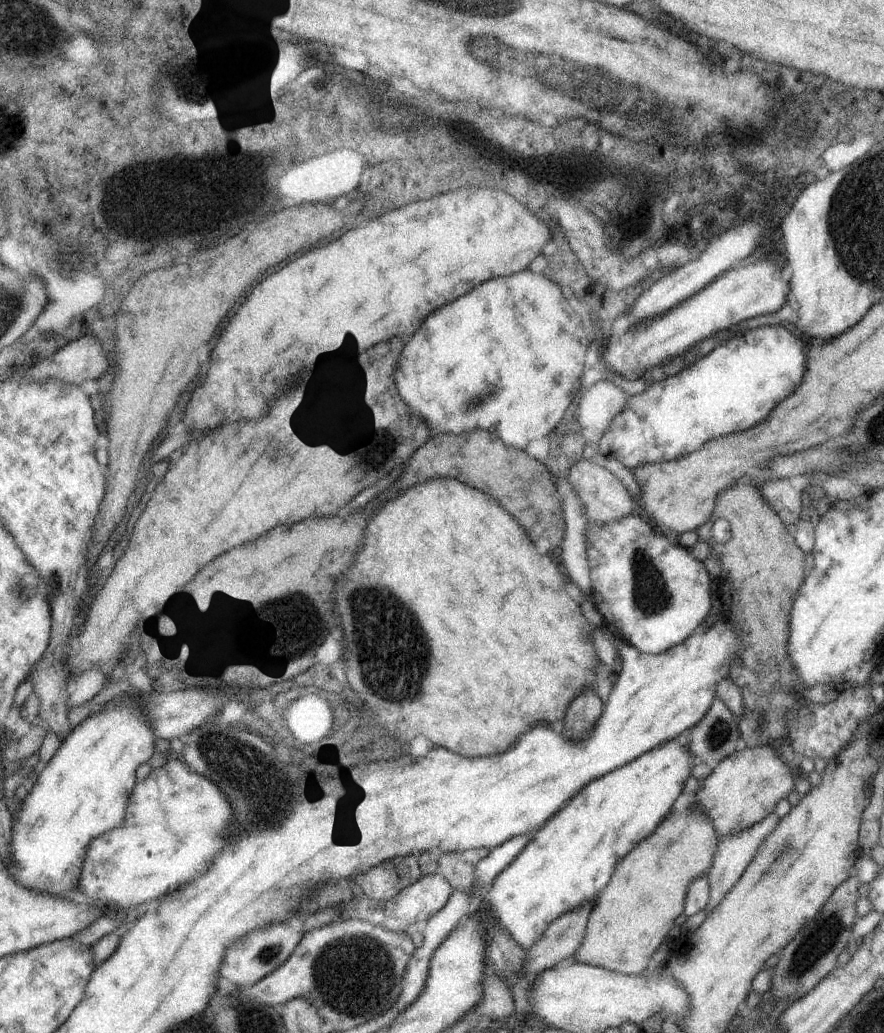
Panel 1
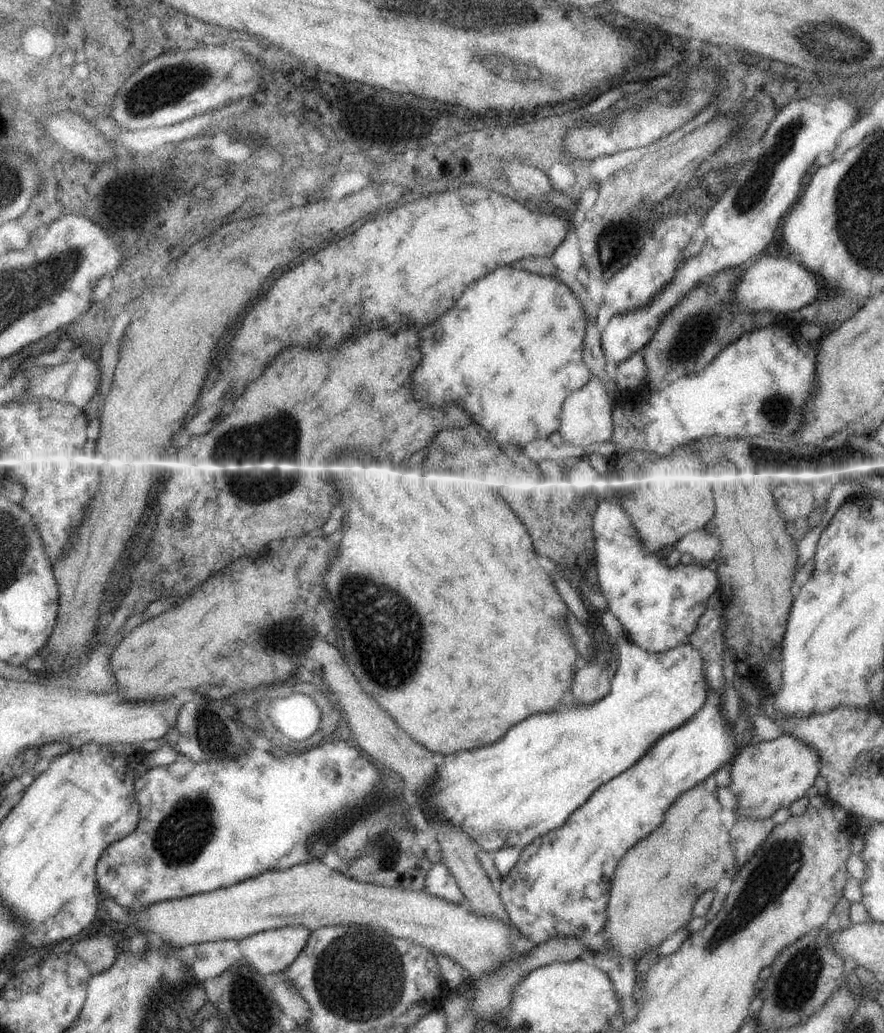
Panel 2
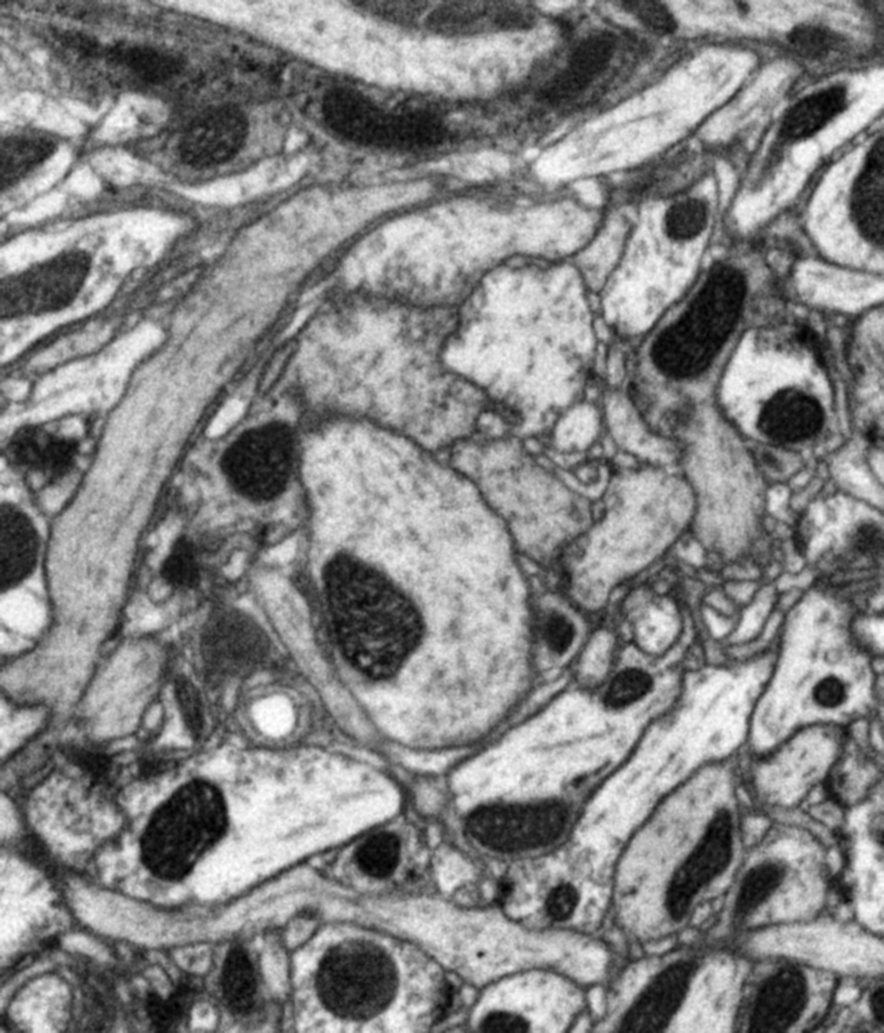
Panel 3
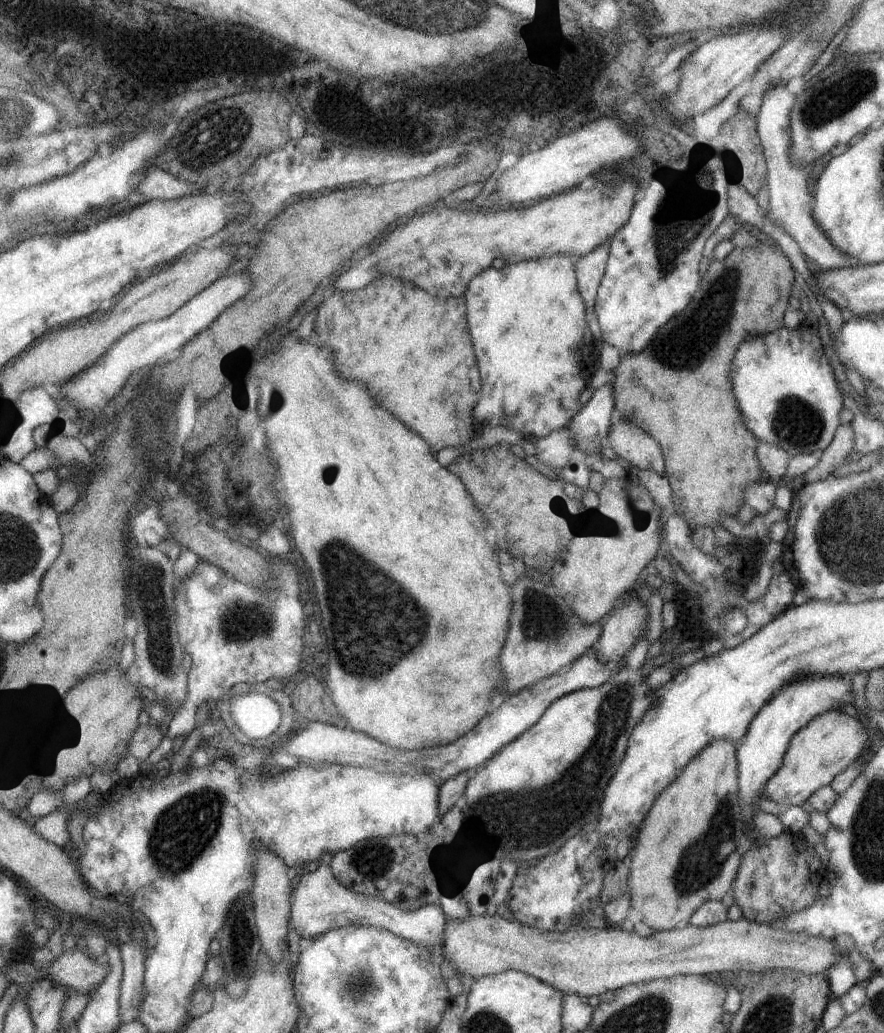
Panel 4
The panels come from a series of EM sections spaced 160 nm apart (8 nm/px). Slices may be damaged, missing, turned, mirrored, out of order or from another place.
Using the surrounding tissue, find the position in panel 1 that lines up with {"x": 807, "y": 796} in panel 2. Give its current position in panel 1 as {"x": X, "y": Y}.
{"x": 802, "y": 796}

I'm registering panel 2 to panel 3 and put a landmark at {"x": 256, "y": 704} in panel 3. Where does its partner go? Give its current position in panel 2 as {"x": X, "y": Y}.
{"x": 261, "y": 704}

